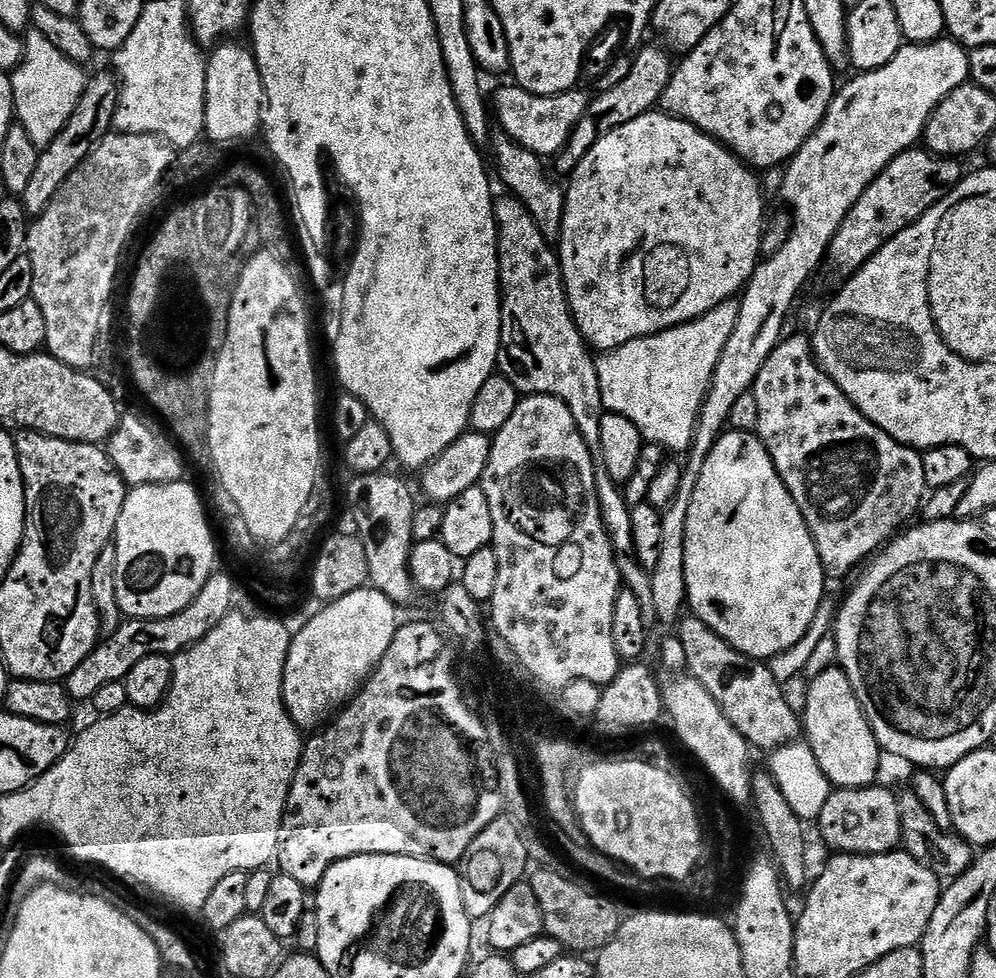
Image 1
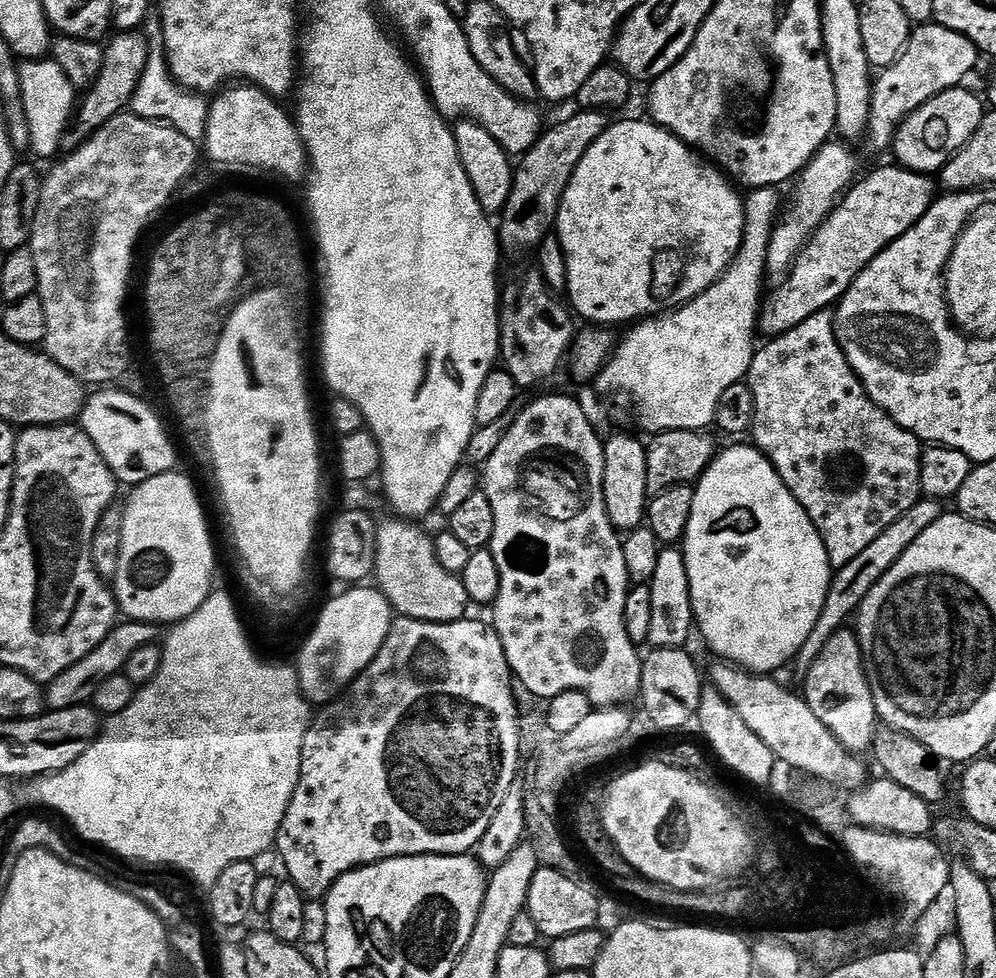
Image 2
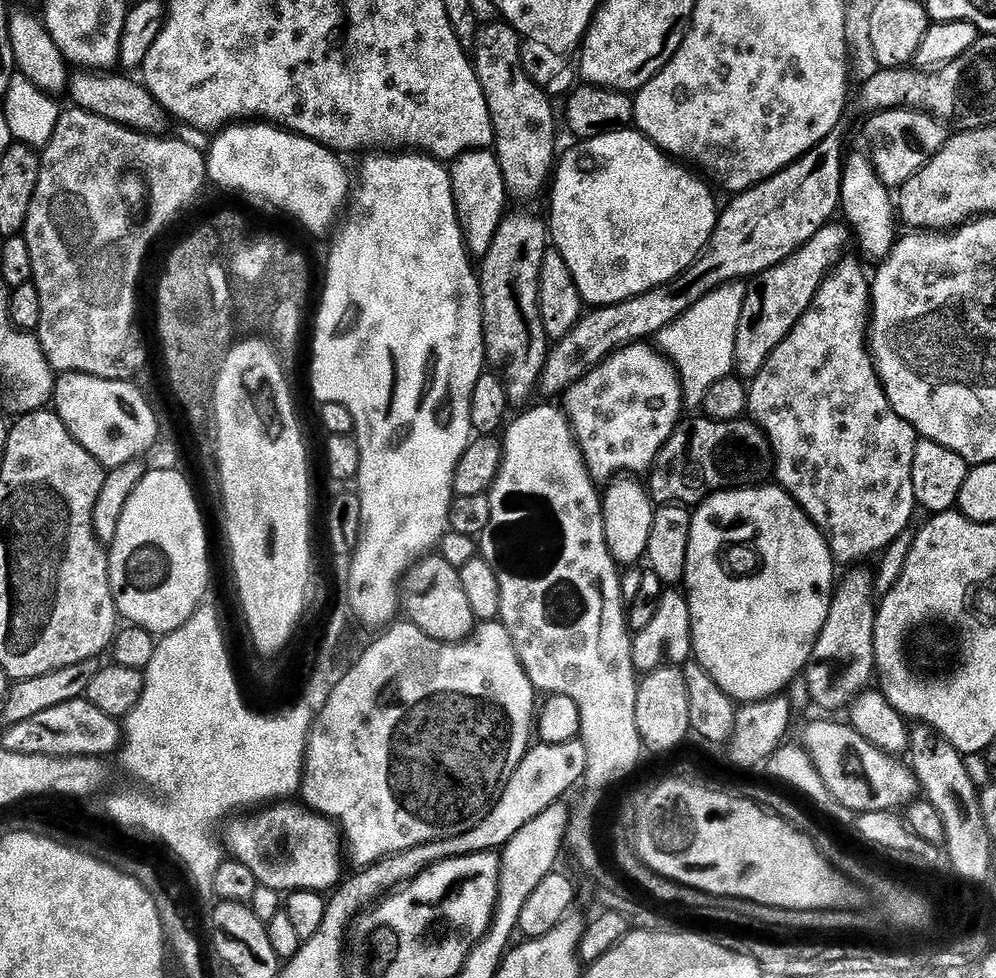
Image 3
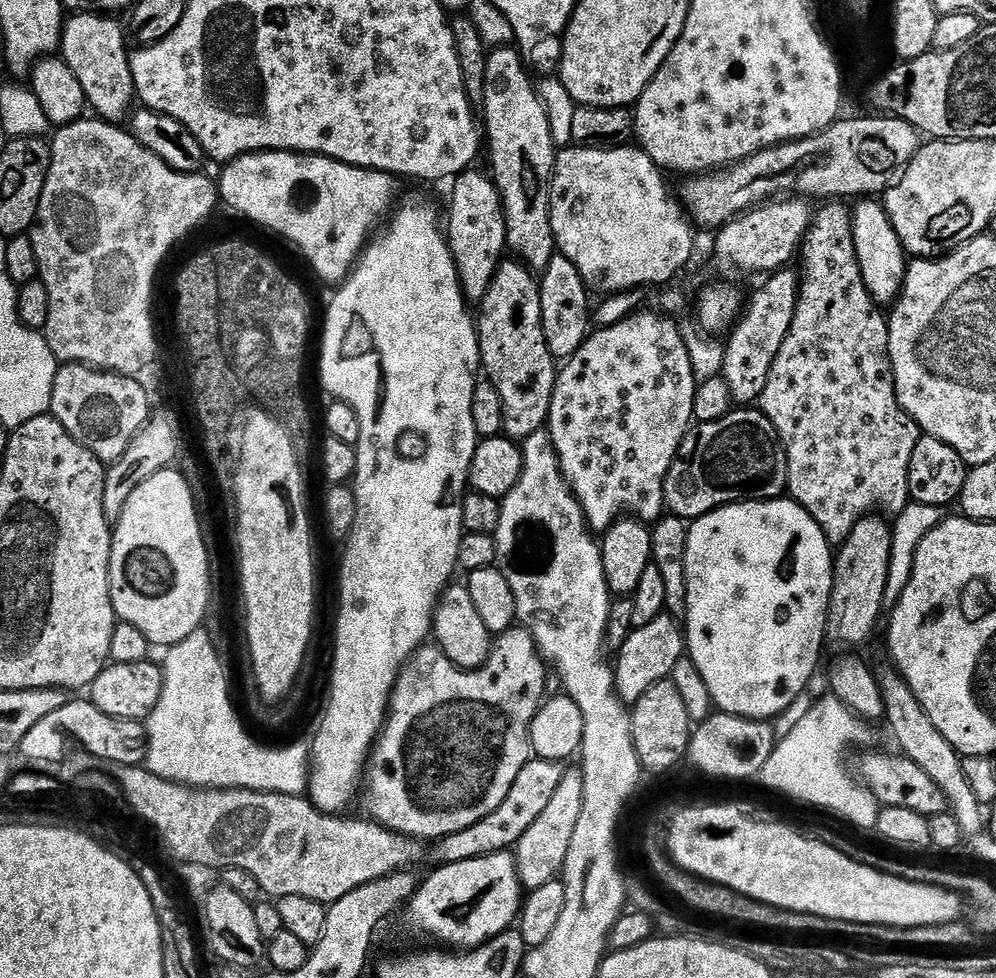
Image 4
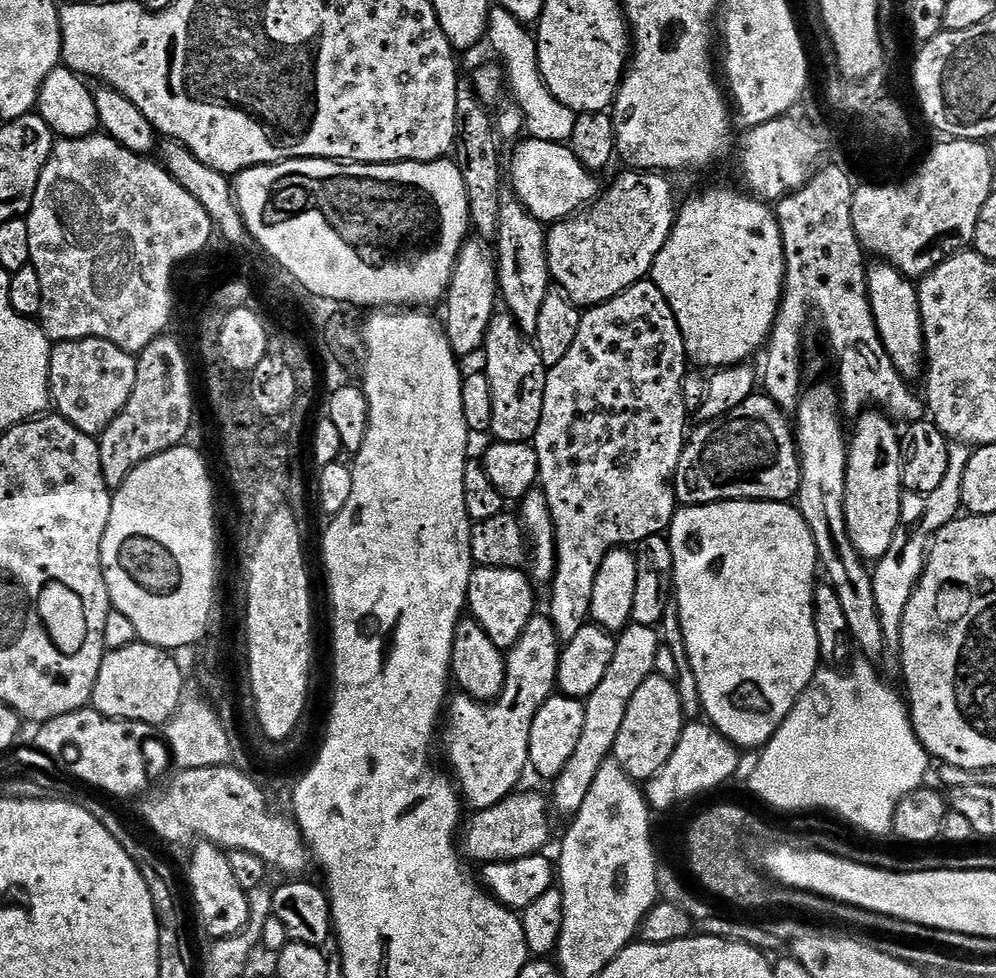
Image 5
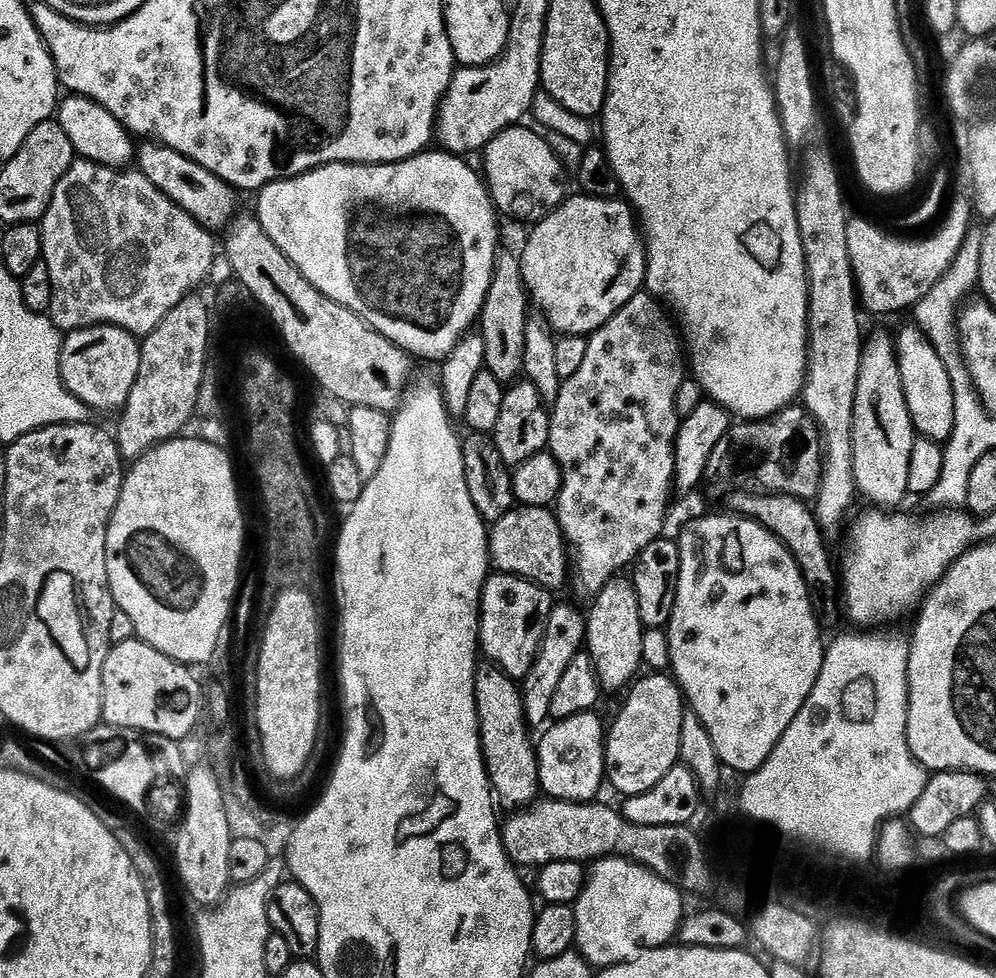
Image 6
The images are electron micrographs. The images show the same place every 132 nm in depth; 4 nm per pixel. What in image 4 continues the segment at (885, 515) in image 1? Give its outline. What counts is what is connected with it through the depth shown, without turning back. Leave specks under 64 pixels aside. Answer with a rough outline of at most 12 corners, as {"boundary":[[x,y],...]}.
{"boundary":[[849,205],[815,209],[758,407],[839,546],[910,503],[920,427]]}

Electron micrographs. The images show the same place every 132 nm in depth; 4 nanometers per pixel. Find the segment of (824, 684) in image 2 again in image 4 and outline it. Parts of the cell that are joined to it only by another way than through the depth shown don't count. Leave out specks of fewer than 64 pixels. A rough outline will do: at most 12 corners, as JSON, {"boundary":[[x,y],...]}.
{"boundary":[[861,518],[832,565],[827,635],[856,650],[885,611],[892,529]]}

